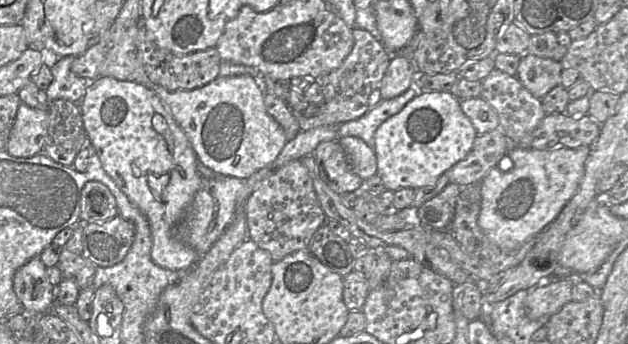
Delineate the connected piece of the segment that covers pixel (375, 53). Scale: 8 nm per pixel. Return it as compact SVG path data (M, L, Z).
M354 28L352 34L353 48L341 66L313 80L320 84L323 91L323 111L311 118L304 117L299 111L293 111L300 131L358 119L382 101L381 82L389 66L391 54L369 32Z

